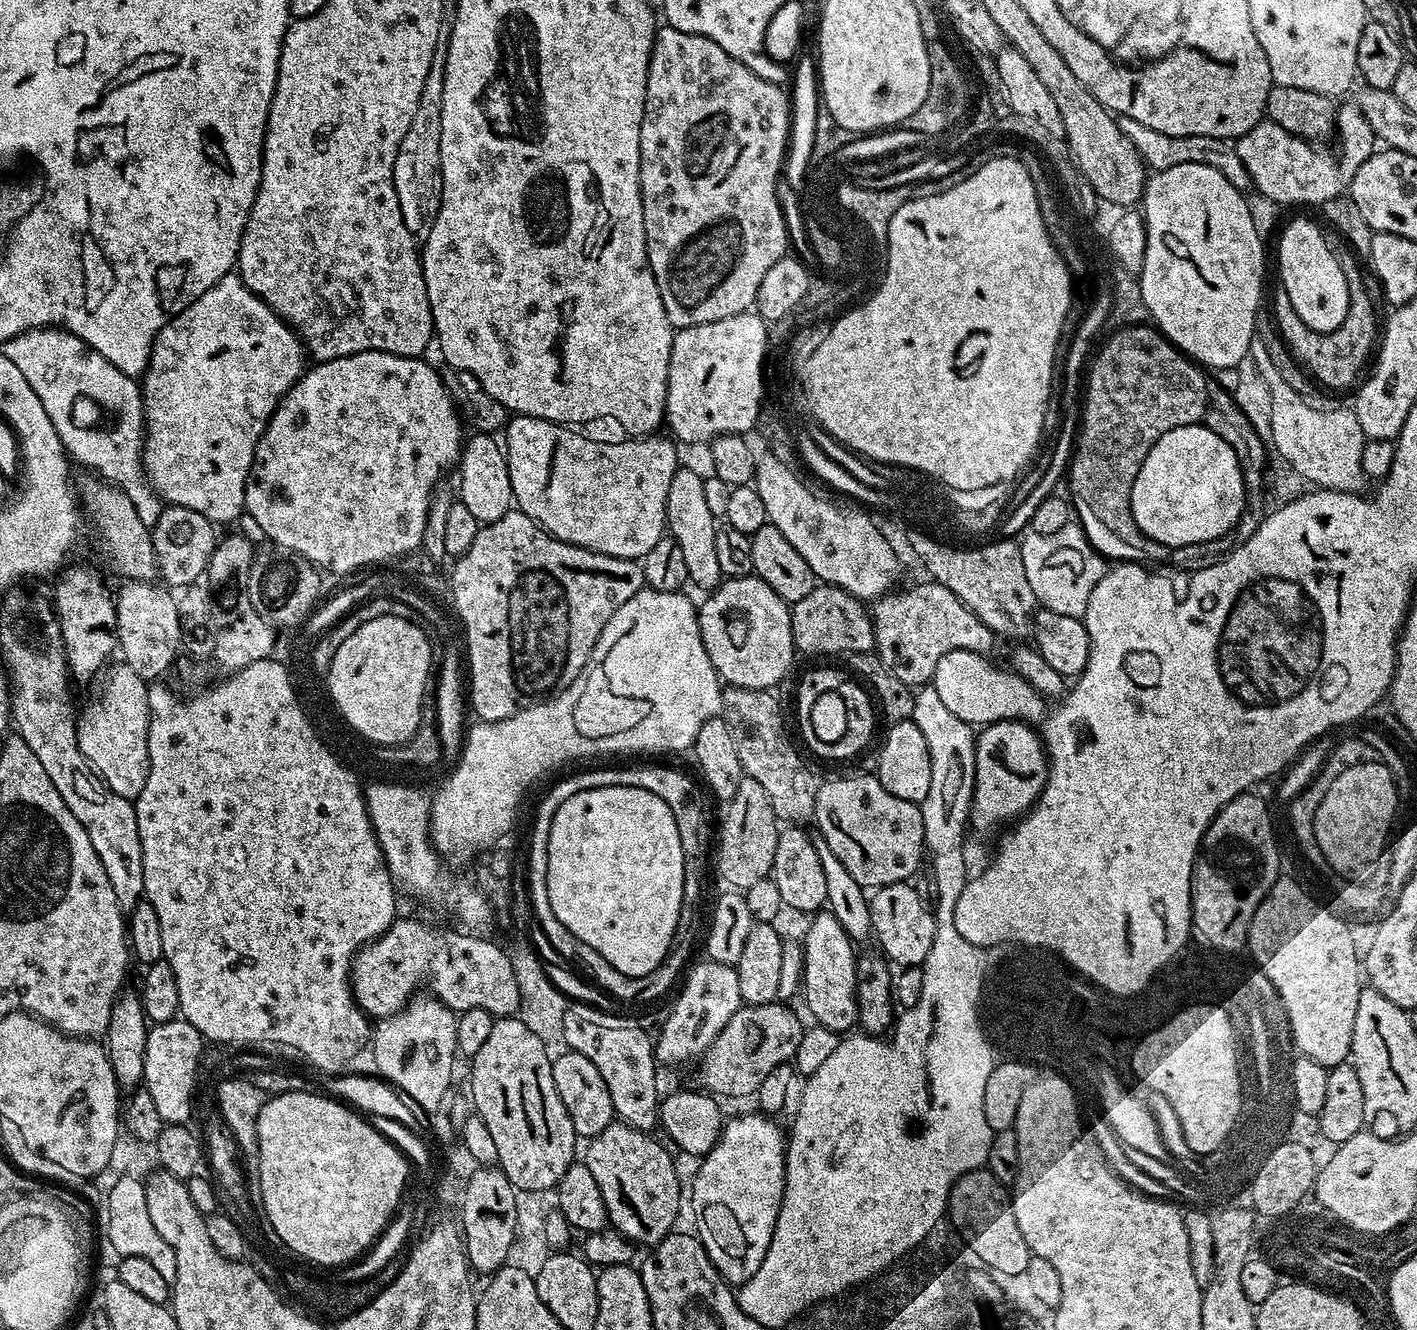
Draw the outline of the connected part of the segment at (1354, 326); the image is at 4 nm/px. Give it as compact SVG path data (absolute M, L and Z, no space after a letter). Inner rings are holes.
M1335 230L1329 231L1325 235L1324 241L1326 246L1330 246L1334 258L1338 258L1338 262L1342 266L1342 274L1346 274L1348 313L1342 322L1342 326L1338 326L1338 330L1333 332L1310 330L1310 326L1306 326L1306 322L1302 322L1302 318L1298 318L1294 306L1290 306L1290 298L1282 287L1275 289L1276 297L1270 304L1270 311L1287 351L1289 353L1292 351L1301 361L1296 360L1312 376L1313 374L1316 375L1325 384L1325 386L1323 385L1325 389L1331 390L1330 388L1344 388L1347 384L1353 383L1352 385L1355 385L1357 383L1356 375L1363 370L1368 355L1370 355L1369 360L1373 355L1374 345L1378 340L1378 324L1376 328L1376 308L1372 305L1372 296L1368 293L1367 286L1364 285L1364 276L1360 273L1361 261L1356 253L1348 247L1348 241Z

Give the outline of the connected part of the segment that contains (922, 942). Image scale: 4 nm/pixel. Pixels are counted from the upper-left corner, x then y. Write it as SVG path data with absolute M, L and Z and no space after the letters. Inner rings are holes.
M911 883L891 884L877 888L870 896L870 914L874 940L880 943L885 957L896 966L920 966L932 952L936 937L935 915L924 905L924 900L912 889Z

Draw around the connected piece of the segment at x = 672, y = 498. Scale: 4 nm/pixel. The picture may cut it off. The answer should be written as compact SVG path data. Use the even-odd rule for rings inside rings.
M677 467L674 478L670 482L668 495L667 523L670 534L682 546L682 554L686 558L688 579L700 588L711 590L719 588L722 583L722 573L718 566L718 546L716 533L718 531L718 517L710 514L710 506L706 506L706 490L704 480L690 470Z

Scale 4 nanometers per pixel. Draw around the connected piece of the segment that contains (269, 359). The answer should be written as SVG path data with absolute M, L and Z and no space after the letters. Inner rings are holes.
M239 274L223 276L206 294L202 294L186 310L182 310L156 335L152 343L152 353L148 359L148 369L142 377L142 395L144 398L144 423L146 425L146 439L144 442L144 474L152 485L152 491L160 497L161 501L178 507L188 507L205 515L216 526L230 525L236 522L244 512L244 491L246 490L246 478L248 471L252 469L254 450L262 438L262 434L268 425L268 419L272 417L272 411L280 404L280 399L288 393L297 380L306 371L306 349L300 342L299 336L285 324L284 319L273 310L262 298L258 298L245 286Z

